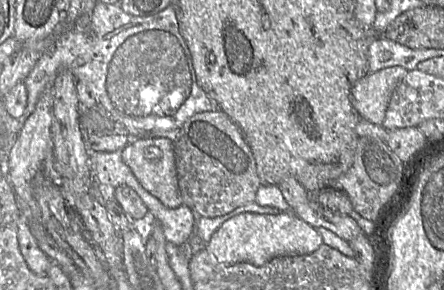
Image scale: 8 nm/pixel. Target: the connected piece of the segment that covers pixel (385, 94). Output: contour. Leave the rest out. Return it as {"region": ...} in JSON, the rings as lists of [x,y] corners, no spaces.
{"region":[[[392,66],[368,73],[351,90],[351,102],[361,119],[382,125],[391,95],[408,70]]]}

